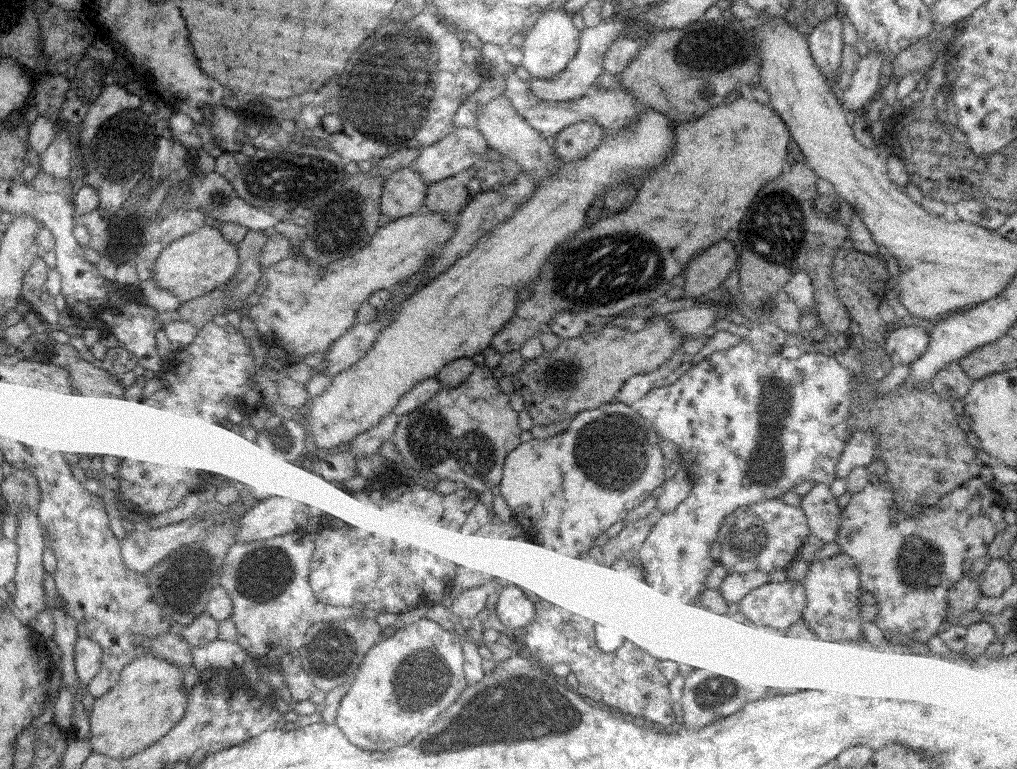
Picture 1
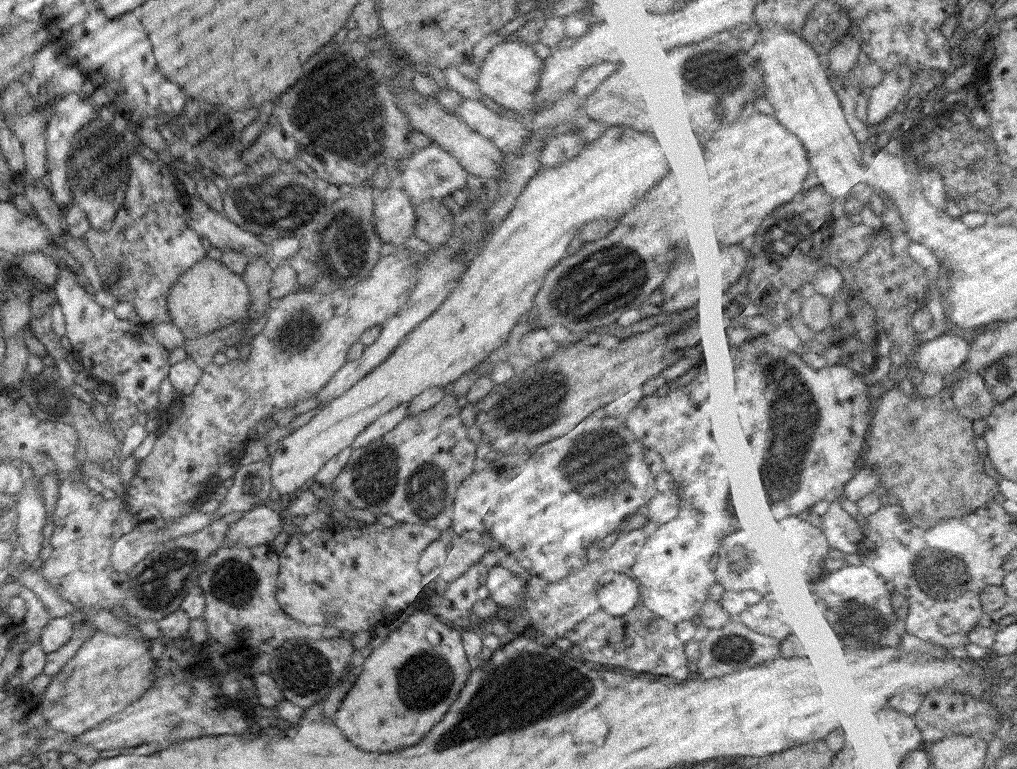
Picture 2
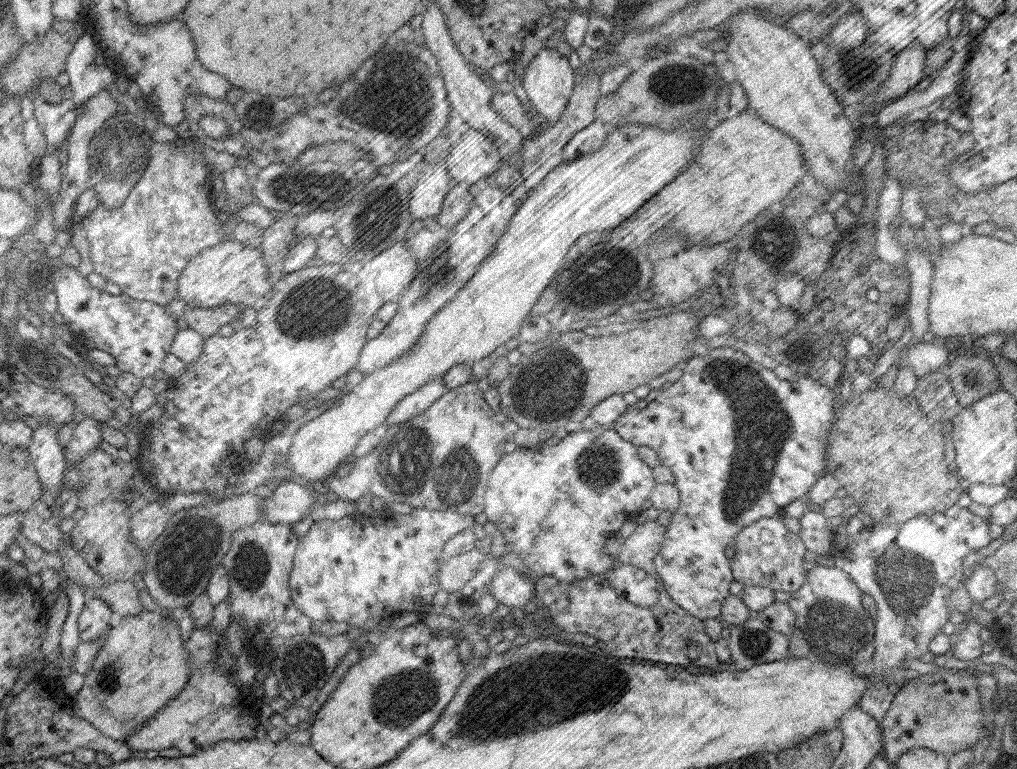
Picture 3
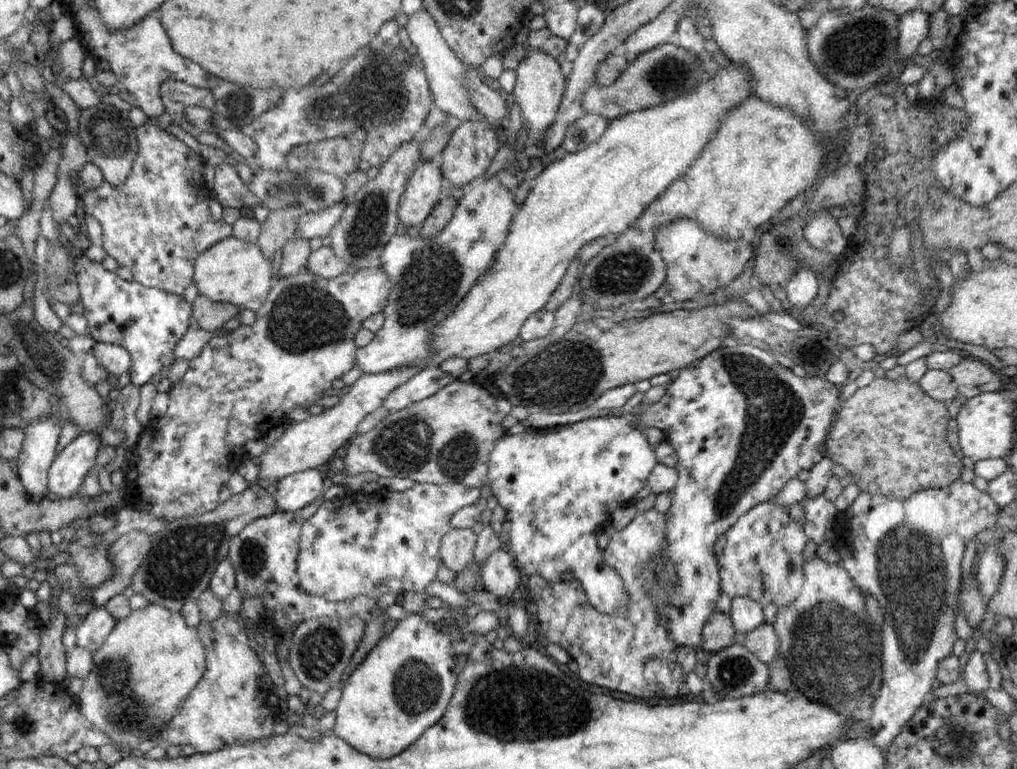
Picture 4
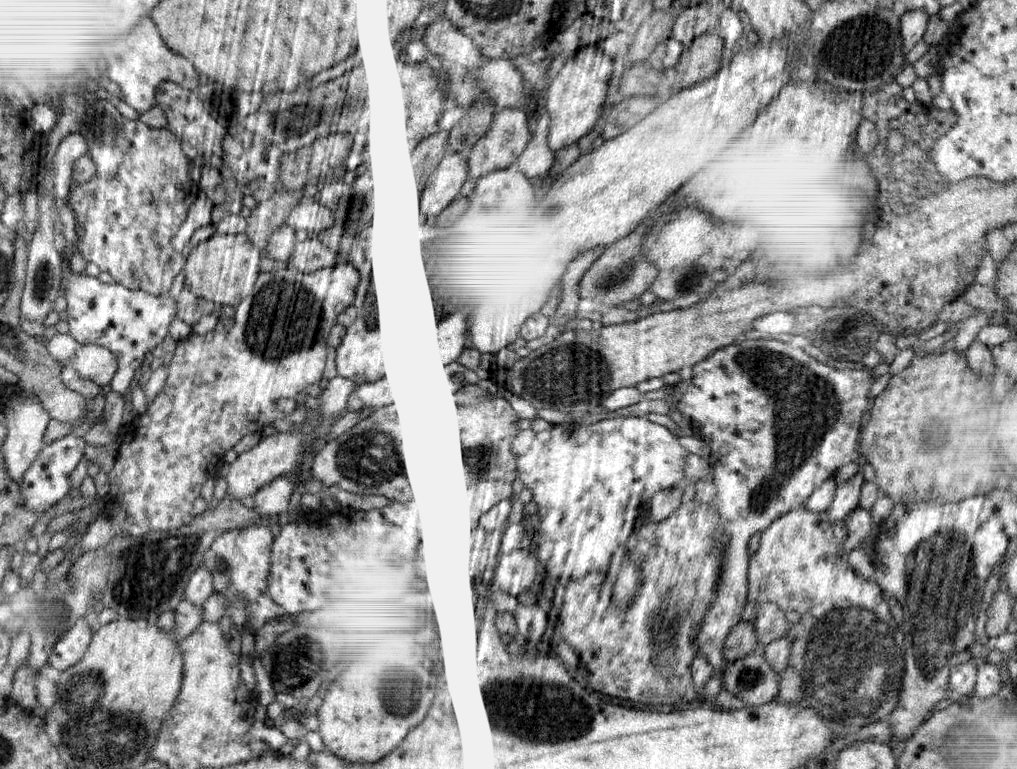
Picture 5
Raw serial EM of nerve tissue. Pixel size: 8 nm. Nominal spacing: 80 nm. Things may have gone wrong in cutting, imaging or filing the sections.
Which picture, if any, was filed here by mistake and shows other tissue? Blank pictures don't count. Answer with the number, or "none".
none

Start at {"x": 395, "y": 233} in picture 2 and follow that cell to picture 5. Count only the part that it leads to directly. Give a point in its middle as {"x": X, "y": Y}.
{"x": 445, "y": 182}

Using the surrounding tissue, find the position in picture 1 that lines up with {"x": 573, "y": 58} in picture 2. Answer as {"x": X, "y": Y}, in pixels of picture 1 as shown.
{"x": 606, "y": 34}

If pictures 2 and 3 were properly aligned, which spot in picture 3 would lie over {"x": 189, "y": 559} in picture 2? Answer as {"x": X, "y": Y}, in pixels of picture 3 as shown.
{"x": 213, "y": 536}

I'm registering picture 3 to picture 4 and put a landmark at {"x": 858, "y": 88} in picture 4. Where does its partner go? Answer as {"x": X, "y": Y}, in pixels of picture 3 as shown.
{"x": 859, "y": 109}

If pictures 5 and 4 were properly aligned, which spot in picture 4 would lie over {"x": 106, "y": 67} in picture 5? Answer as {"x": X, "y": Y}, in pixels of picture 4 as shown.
{"x": 111, "y": 73}

